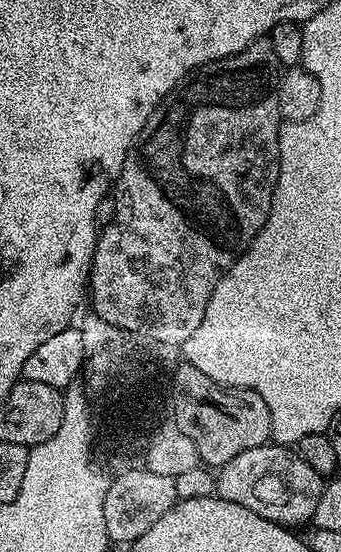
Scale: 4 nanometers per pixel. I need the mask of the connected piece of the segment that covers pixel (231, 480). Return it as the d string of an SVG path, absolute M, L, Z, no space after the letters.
M268 444L249 448L249 452L241 452L241 456L233 456L225 465L218 467L215 475L215 494L229 500L233 504L241 504L241 508L249 508L249 512L257 512L257 516L265 516L265 520L276 522L279 526L300 528L307 526L313 512L317 512L317 500L321 500L324 479L305 460L301 460L294 449L283 444Z

